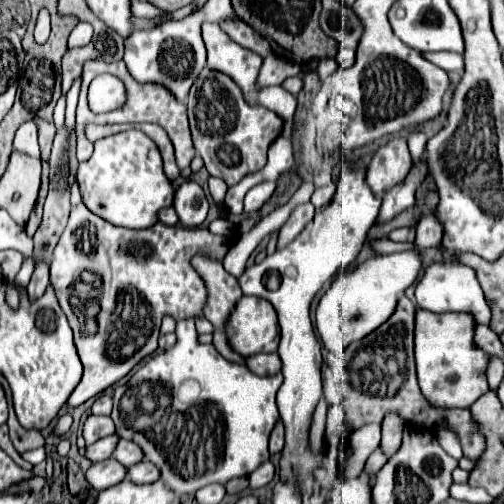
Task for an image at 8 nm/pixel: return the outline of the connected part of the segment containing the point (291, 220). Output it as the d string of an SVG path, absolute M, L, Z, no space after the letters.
M311 202L299 204L299 206L291 212L291 216L287 218L287 222L281 226L277 248L287 246L287 244L289 244L289 242L291 242L291 240L305 228L305 224L307 224L313 216L315 216L315 208L313 208Z

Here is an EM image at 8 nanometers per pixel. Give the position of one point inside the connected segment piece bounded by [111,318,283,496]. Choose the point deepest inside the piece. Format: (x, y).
(202, 419)

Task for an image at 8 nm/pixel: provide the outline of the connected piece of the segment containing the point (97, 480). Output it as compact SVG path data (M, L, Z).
M109 458L109 460L103 460L103 462L91 464L91 468L85 472L85 480L91 488L105 490L109 486L119 484L125 478L125 474L127 474L125 466L121 466L113 458Z

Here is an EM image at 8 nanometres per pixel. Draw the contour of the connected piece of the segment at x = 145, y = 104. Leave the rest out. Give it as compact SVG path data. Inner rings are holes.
M87 60L85 66L83 66L83 74L81 74L81 92L79 92L79 104L77 104L77 160L79 162L85 162L91 154L93 154L93 144L85 138L85 124L87 122L97 122L97 124L119 124L119 122L153 122L153 124L159 124L167 136L171 138L173 142L173 148L175 148L175 160L177 160L177 166L183 170L183 168L189 168L193 156L195 156L195 148L193 148L193 142L191 142L191 132L189 132L189 122L187 122L187 108L185 104L181 104L173 94L171 90L167 90L165 86L155 86L151 82L147 84L141 84L141 82L135 82L135 78L131 78L131 74L127 72L125 64L123 62L103 62L103 60ZM103 72L109 72L113 76L117 76L119 80L123 80L125 84L125 92L127 92L127 100L121 108L113 110L113 112L107 112L107 114L93 114L87 106L87 86L89 82L103 74Z

